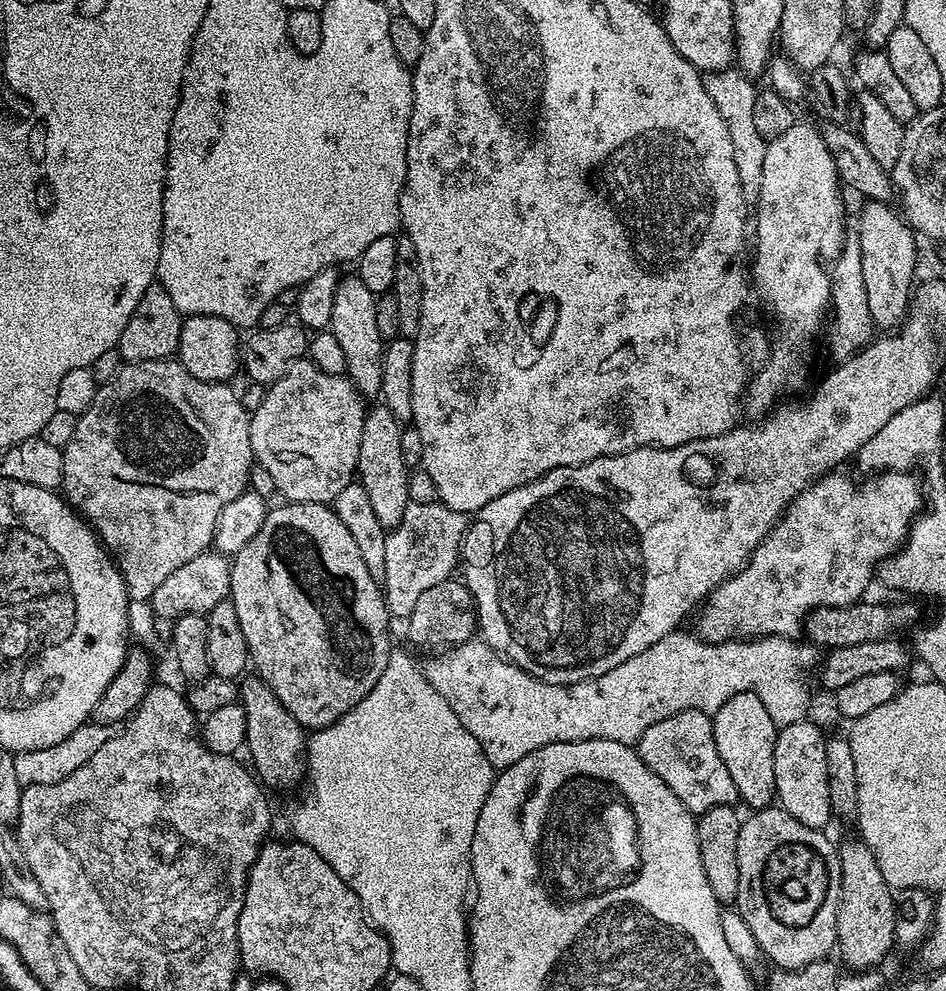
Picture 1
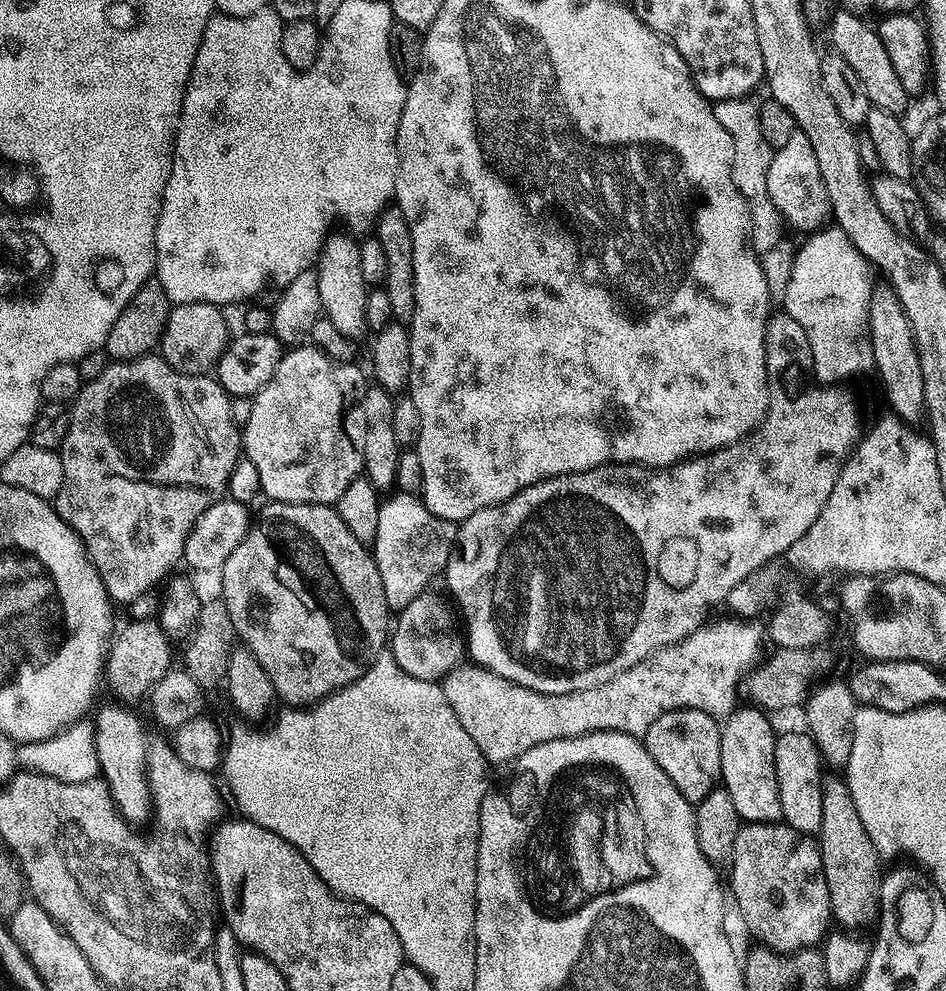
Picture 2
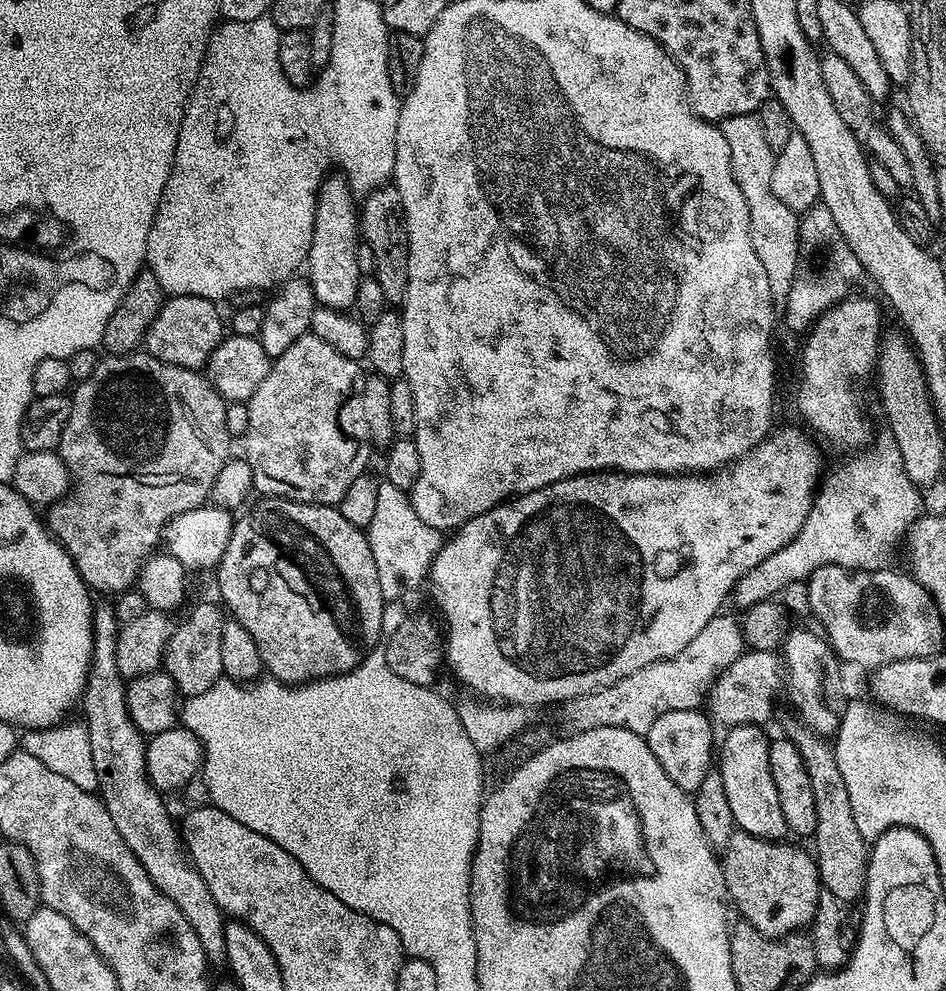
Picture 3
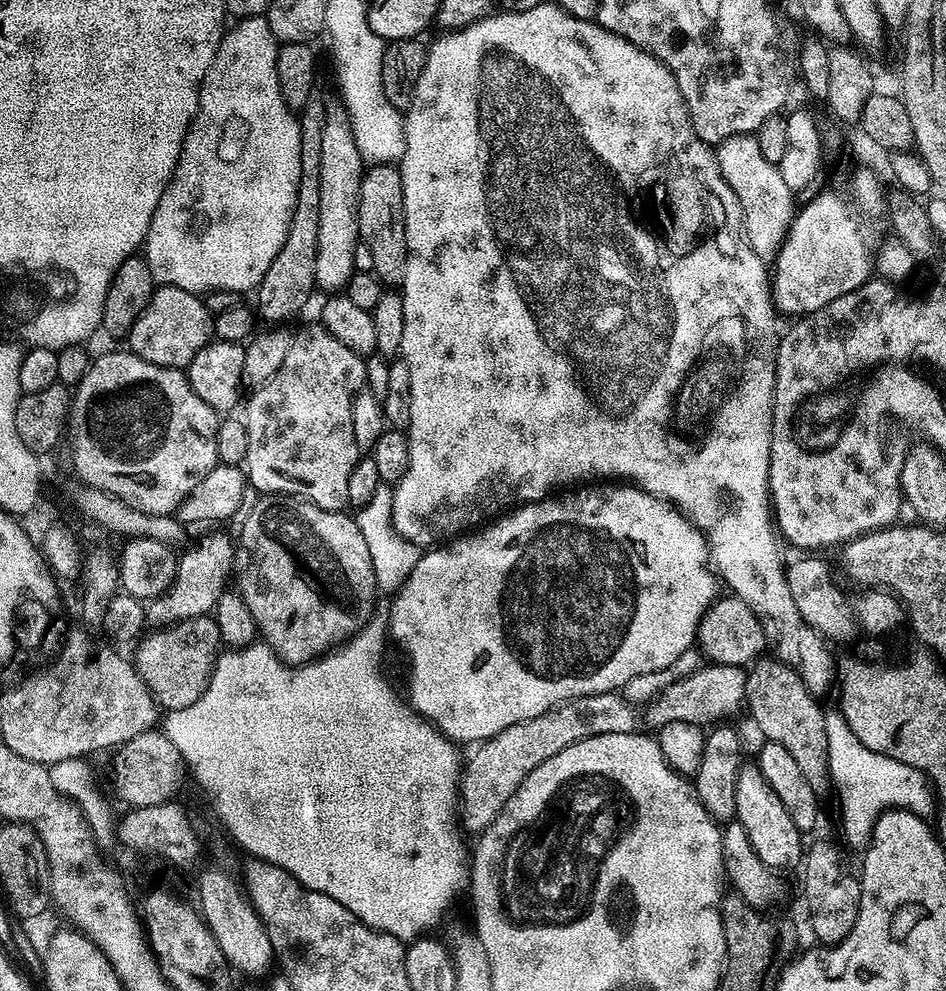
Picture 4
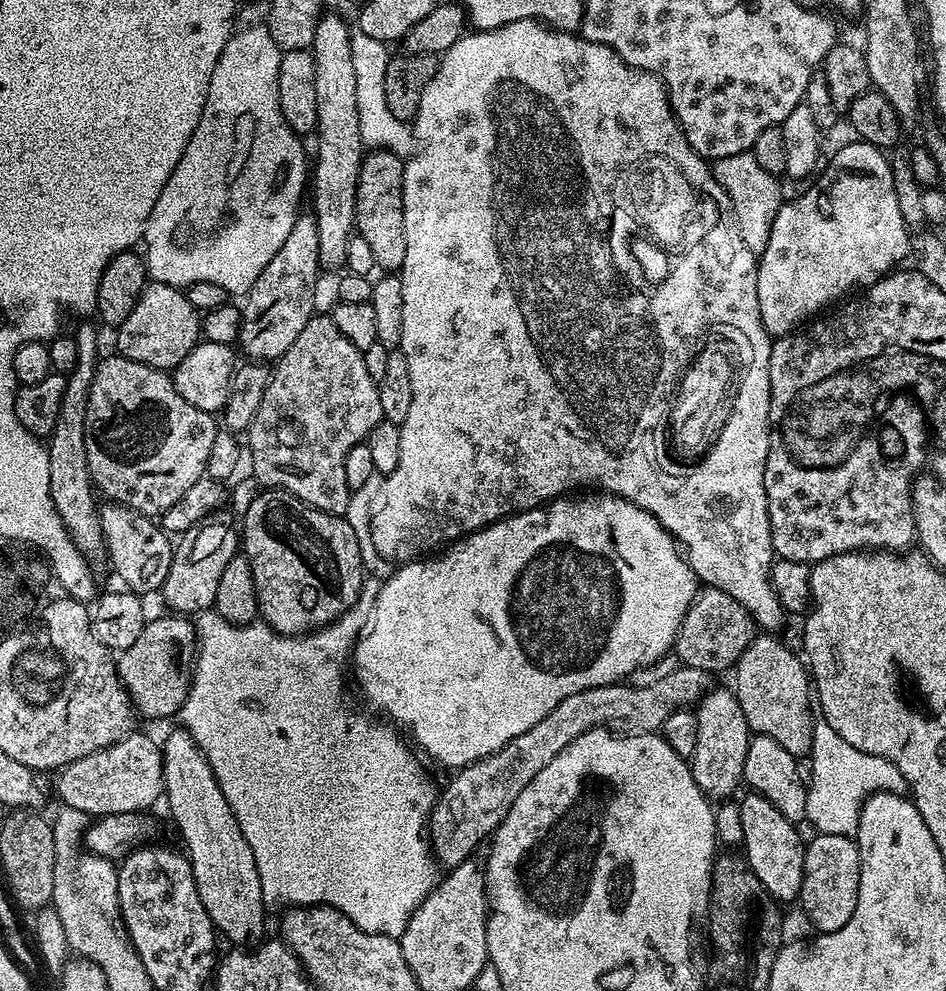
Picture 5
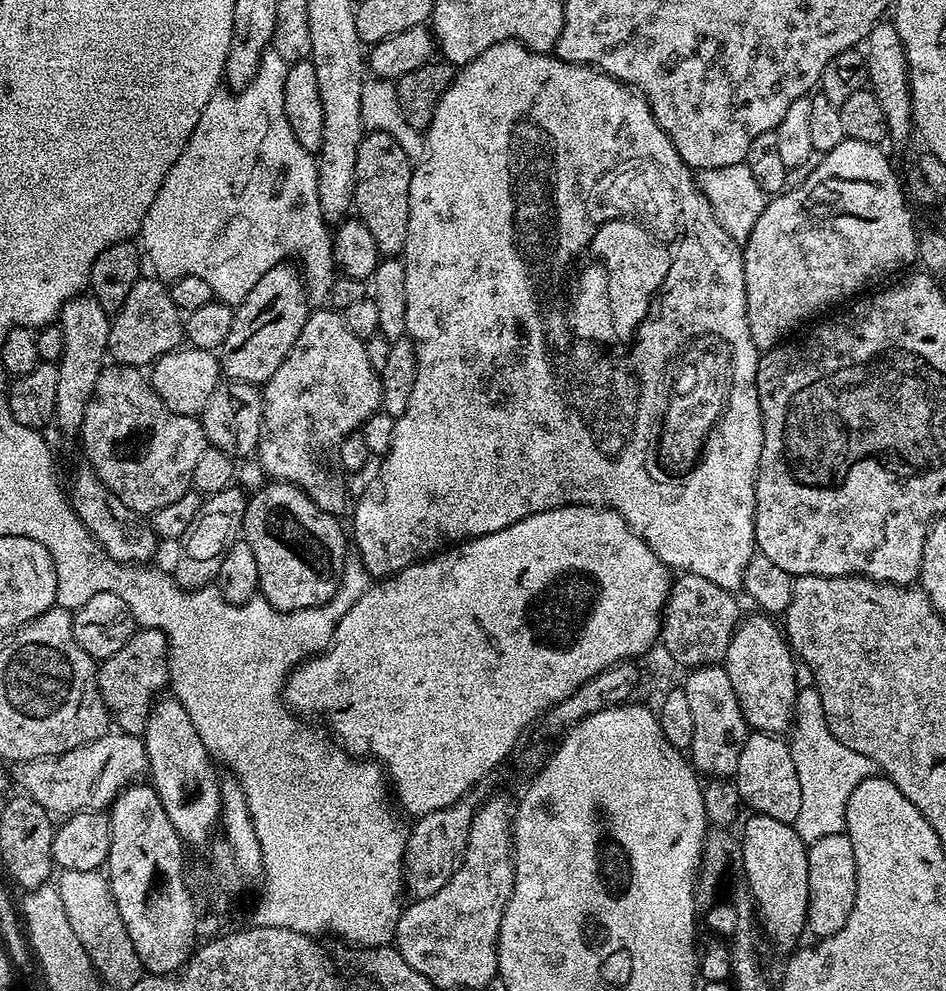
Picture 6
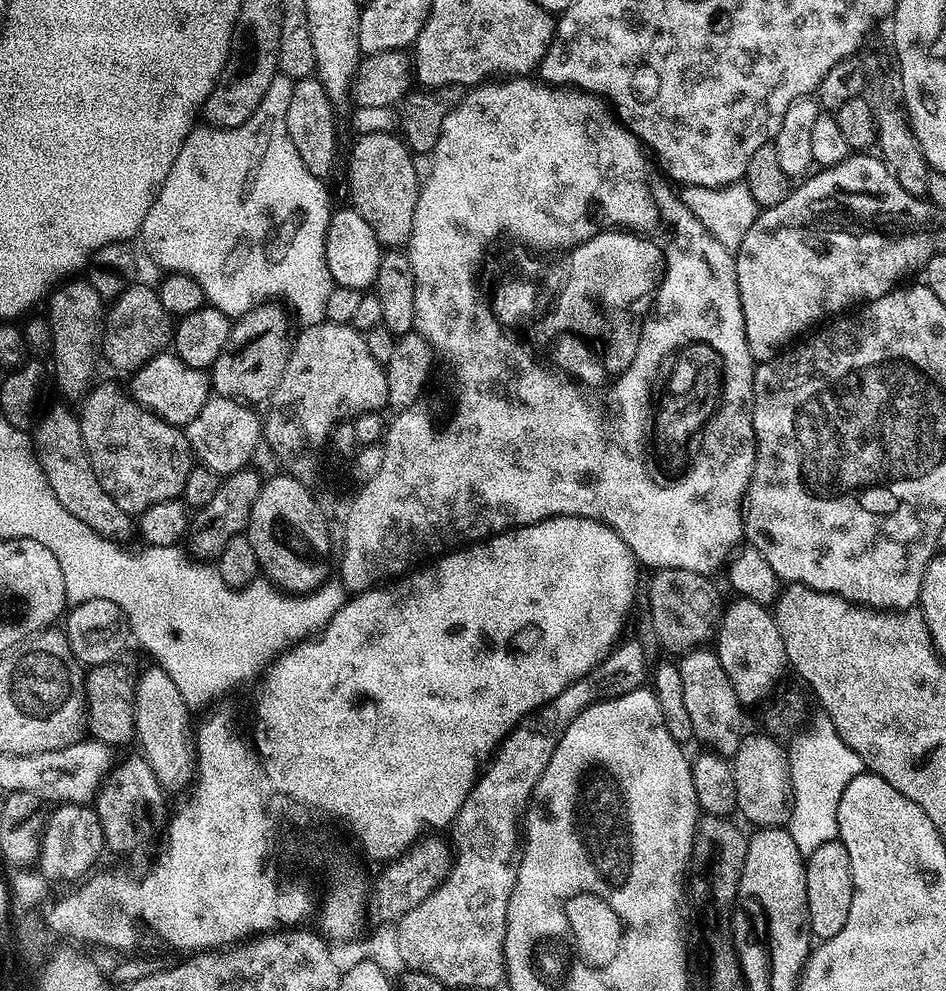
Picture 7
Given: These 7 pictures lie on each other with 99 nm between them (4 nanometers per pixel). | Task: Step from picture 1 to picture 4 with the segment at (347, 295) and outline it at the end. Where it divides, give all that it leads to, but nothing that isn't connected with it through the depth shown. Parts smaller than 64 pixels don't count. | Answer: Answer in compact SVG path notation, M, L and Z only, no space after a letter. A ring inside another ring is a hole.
M329 103L326 126L322 130L322 194L318 206L318 258L314 262L316 288L325 288L325 293L328 294L347 289L348 279L356 271L354 250L360 238L356 207L360 197L360 182L364 179L365 171L366 165L354 142L348 112L343 103Z

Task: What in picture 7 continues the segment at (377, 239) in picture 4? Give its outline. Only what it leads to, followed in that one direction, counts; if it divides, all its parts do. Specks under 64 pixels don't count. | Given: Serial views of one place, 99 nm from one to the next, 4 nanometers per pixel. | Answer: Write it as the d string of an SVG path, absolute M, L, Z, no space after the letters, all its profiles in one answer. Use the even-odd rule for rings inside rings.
M365 132L357 137L348 156L351 207L370 222L370 230L374 230L385 249L399 249L407 245L414 230L414 210L422 187L421 173L420 176L416 173L417 157L407 143L392 132Z

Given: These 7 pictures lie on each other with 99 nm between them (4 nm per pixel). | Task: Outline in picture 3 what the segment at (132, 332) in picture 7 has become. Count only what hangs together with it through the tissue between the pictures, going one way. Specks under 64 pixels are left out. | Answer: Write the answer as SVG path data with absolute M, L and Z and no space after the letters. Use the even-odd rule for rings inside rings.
M168 296L146 330L143 351L176 367L200 370L226 335L226 320L220 317L217 301L197 296Z

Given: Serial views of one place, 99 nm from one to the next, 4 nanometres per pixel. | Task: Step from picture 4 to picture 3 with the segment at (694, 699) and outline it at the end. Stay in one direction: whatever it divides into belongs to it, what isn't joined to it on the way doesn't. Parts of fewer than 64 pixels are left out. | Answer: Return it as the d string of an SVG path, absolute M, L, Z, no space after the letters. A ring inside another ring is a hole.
M745 650L740 653L738 659L730 662L722 674L713 682L711 688L706 693L706 712L717 725L724 724L725 729L743 724L767 725L768 711L772 708L772 703L776 700L776 695L781 695L782 689L786 684L786 668L782 663L781 657L775 651L753 652Z

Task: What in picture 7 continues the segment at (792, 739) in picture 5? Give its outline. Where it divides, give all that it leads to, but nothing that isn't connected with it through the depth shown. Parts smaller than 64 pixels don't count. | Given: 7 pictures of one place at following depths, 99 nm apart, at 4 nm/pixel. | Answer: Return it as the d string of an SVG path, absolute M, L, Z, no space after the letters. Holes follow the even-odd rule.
M743 598L733 601L729 608L727 605L723 609L714 637L714 651L722 662L722 670L726 670L726 678L730 678L740 703L745 706L756 703L759 705L765 698L773 695L780 675L784 668L786 672L789 667L786 646L776 625L775 615L765 605Z

